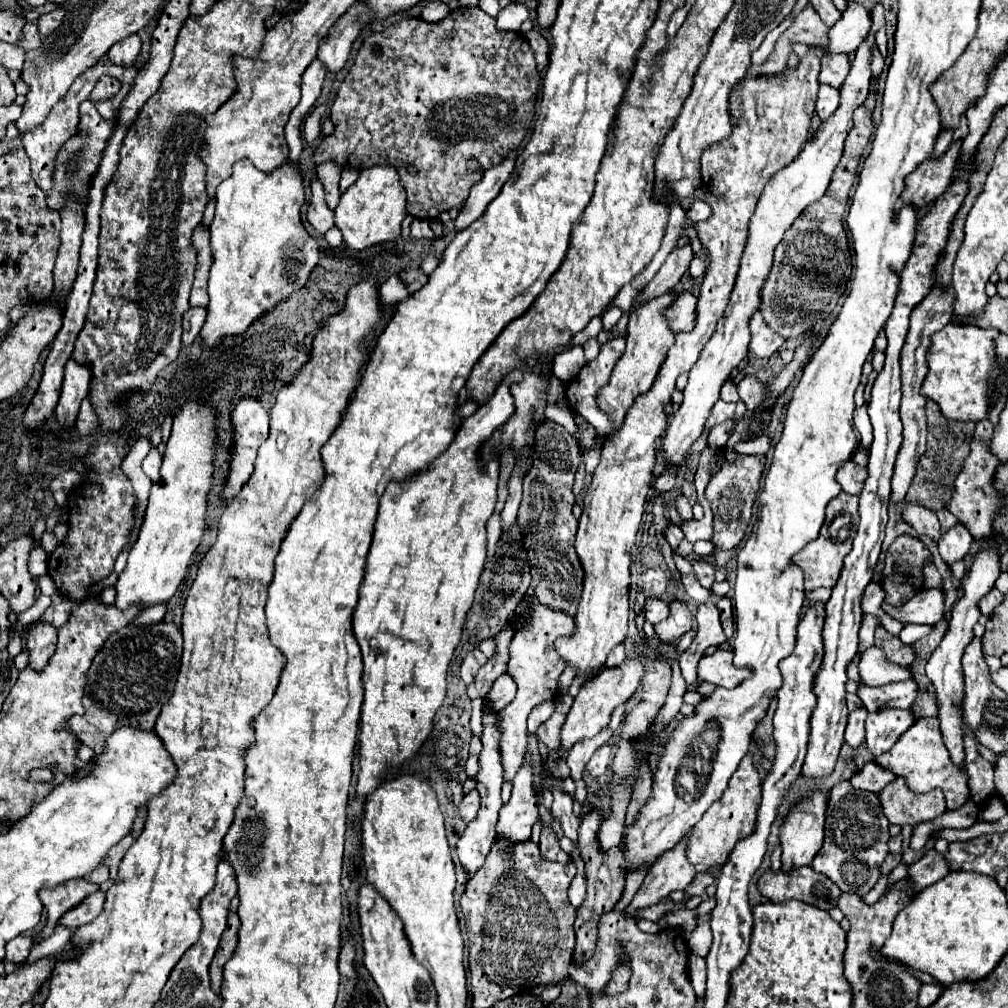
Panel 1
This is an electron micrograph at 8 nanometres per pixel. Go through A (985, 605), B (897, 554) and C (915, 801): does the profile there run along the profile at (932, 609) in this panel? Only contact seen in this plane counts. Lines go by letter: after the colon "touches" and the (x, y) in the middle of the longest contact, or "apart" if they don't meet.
A: apart
B: touches (904, 601)
C: apart

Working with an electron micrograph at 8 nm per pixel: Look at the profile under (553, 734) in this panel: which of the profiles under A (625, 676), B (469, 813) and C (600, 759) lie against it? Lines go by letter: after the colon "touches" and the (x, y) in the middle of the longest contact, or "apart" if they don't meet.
A: touches (560, 732)
B: apart
C: apart

